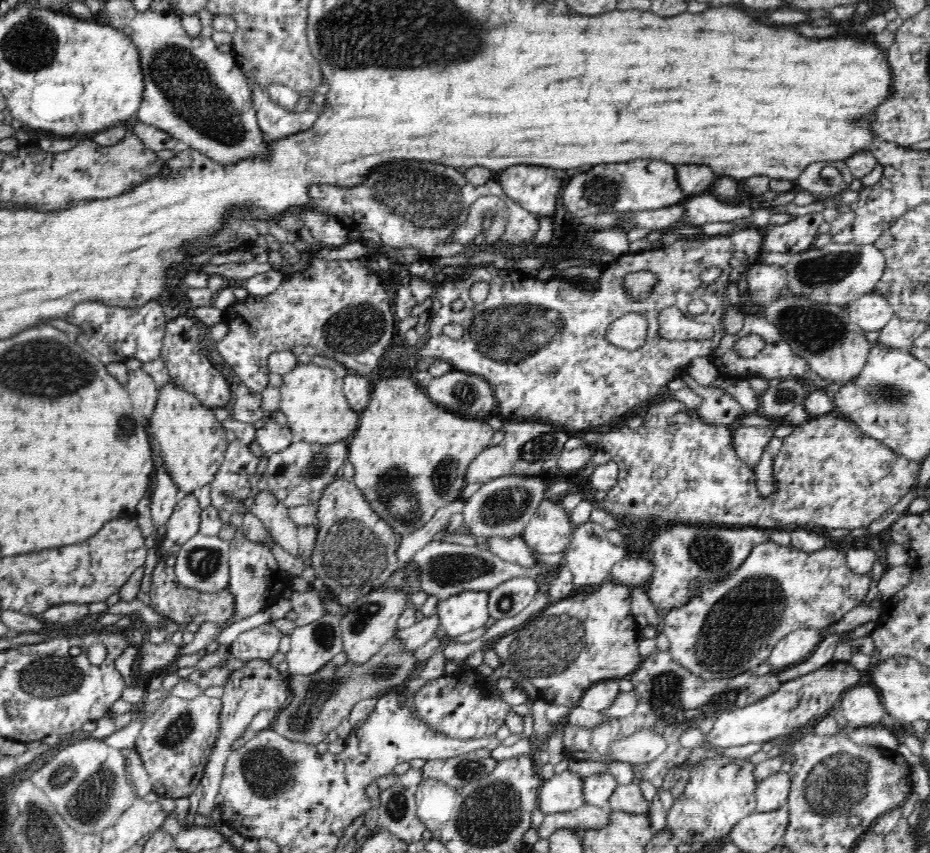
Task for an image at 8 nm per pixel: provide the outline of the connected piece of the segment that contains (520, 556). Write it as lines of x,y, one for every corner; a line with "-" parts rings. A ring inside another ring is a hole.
521,536
513,538
490,537
488,538
489,552
498,556
505,562
522,567
532,567
536,563
533,552
525,544

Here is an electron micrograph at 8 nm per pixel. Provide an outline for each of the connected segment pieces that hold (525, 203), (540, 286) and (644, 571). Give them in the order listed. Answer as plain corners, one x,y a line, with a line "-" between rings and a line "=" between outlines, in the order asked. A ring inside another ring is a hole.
512,166
500,172
498,182
504,192
536,216
552,218
562,184
568,180
564,170
542,166
=
726,235
699,237
688,239
680,237
670,246
662,249
654,247
641,253
626,253
603,266
599,282
600,286
593,292
582,290
579,285
566,284
560,278
549,278
547,281
524,276
524,274
509,269
496,269
494,266
477,266
468,272
465,279
450,281
440,278
436,285
434,297
440,301
440,309
430,312
430,326
424,338
420,338
413,348
400,337
398,342
387,348
381,358
382,368
394,368
402,364
402,358
411,356
416,362
424,362
428,358
436,358
450,363
454,370
472,374
483,378
494,391
497,400
496,413
506,423
509,422
539,422
549,423
571,433
592,426
602,426
612,422
614,418
630,412
634,406
646,402
651,396
656,396
663,386
671,380
682,378
688,372
691,362
698,357
713,357
714,350
723,340
725,327
723,317
727,305
726,288
730,280
732,265
730,260
734,256
735,246
-
710,266
722,268
721,275
712,283
706,284
700,279
700,273
-
649,270
659,275
659,279
652,287
652,292
646,300
637,302
631,300
624,289
624,274
-
484,280
488,282
490,294
484,302
476,303
470,298
473,284
-
698,299
706,303
707,310
694,316
696,322
711,324
713,335
702,341
688,339
685,341
669,341
658,333
658,314
663,307
679,307
685,309
692,300
-
462,300
464,308
454,311
450,303
-
626,312
640,312
647,318
648,328
646,342
635,351
629,351
614,346
605,337
605,330
611,322
618,320
-
446,324
461,324
465,330
464,336
458,339
448,337
442,331
=
626,558
612,566
609,580
629,587
646,585
652,580
654,565
642,558

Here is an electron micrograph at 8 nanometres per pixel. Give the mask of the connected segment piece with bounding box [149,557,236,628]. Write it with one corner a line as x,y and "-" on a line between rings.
160,558
151,576
152,584
150,586
149,596
151,607
161,615
172,618
172,621
180,626
186,626
190,623
202,625
203,623
213,623
224,626
230,626
236,607
234,607
234,597
228,588
218,592
200,592
195,588
188,588
178,582
175,574
175,568
166,566
166,559

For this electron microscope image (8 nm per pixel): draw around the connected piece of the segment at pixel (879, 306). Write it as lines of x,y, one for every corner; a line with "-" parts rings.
875,291
858,298
846,306
846,309
851,321
866,333
874,330
879,332
894,316
893,308
886,298

